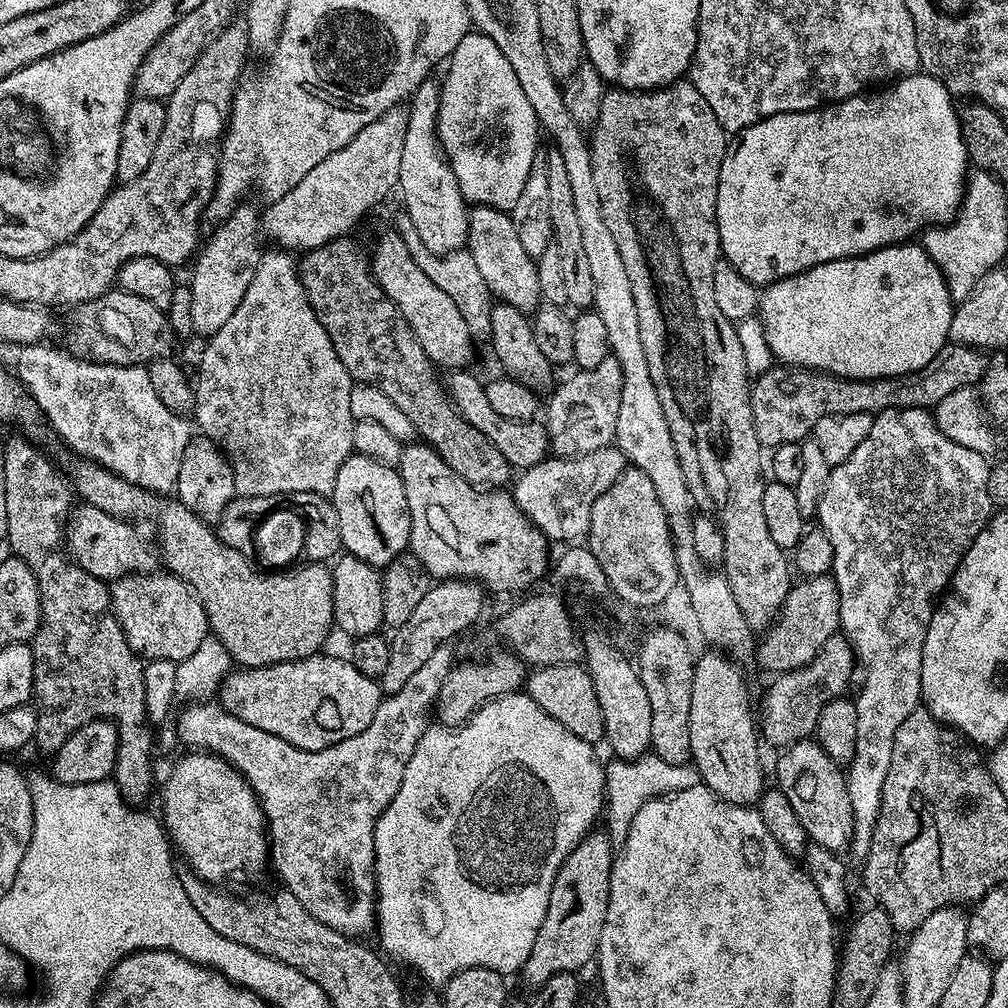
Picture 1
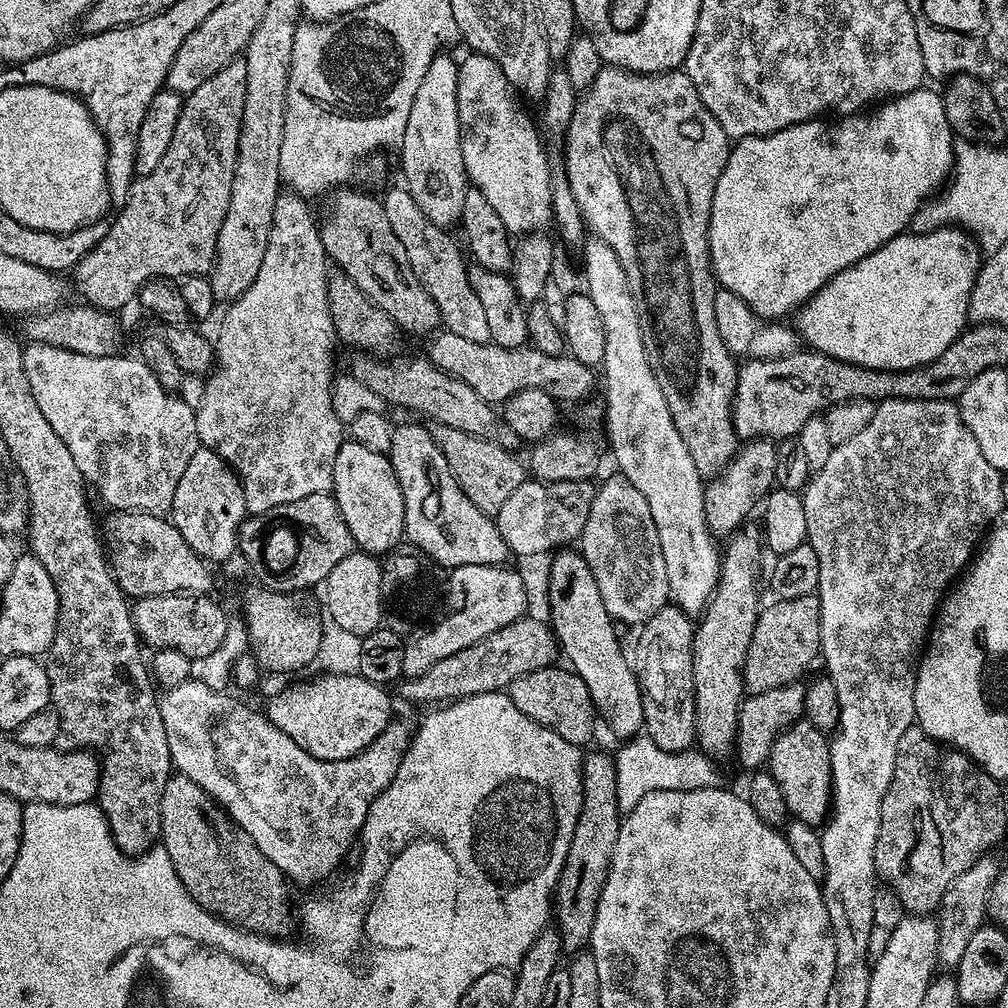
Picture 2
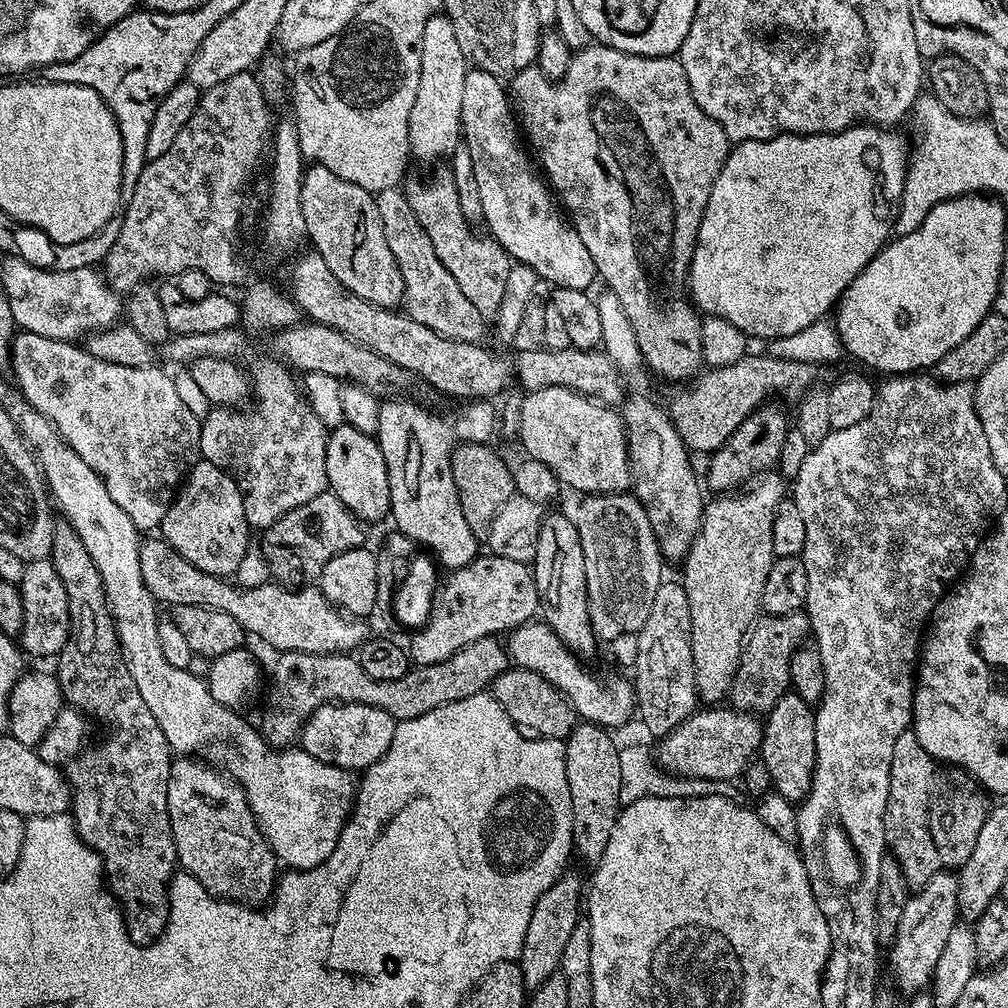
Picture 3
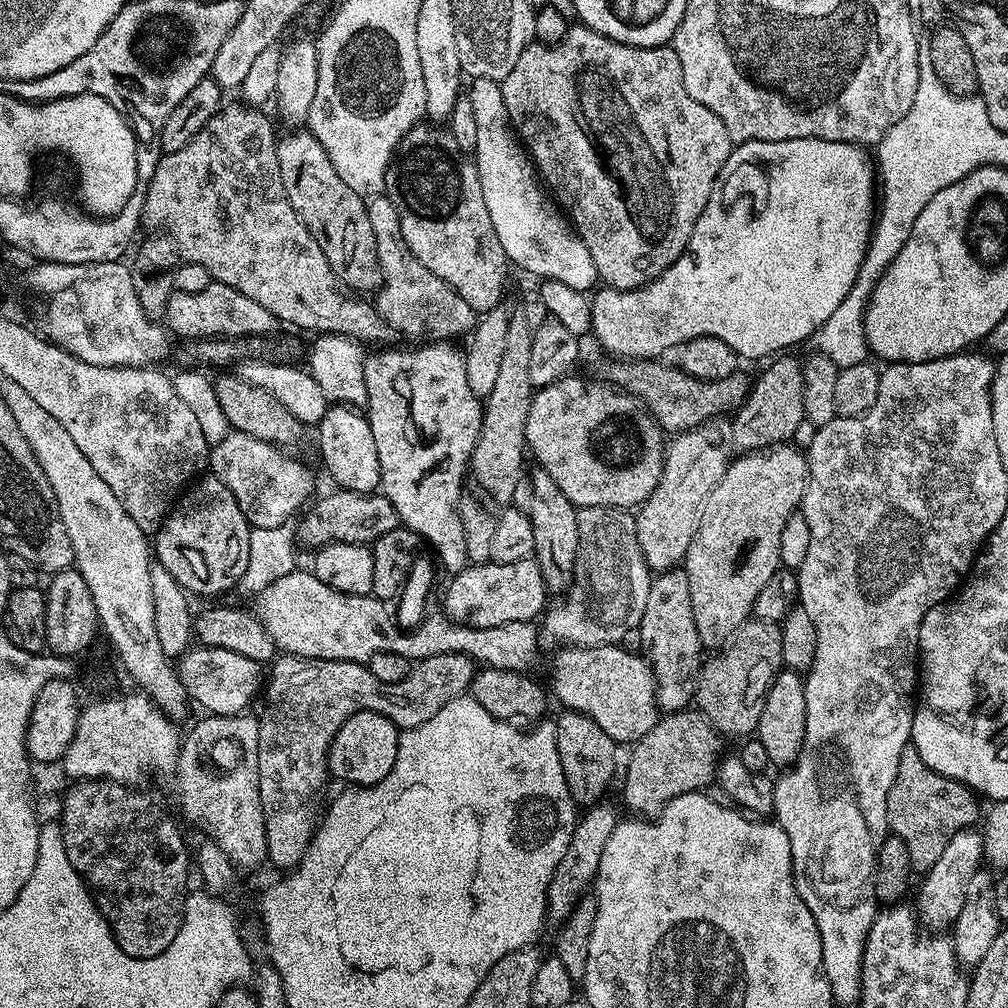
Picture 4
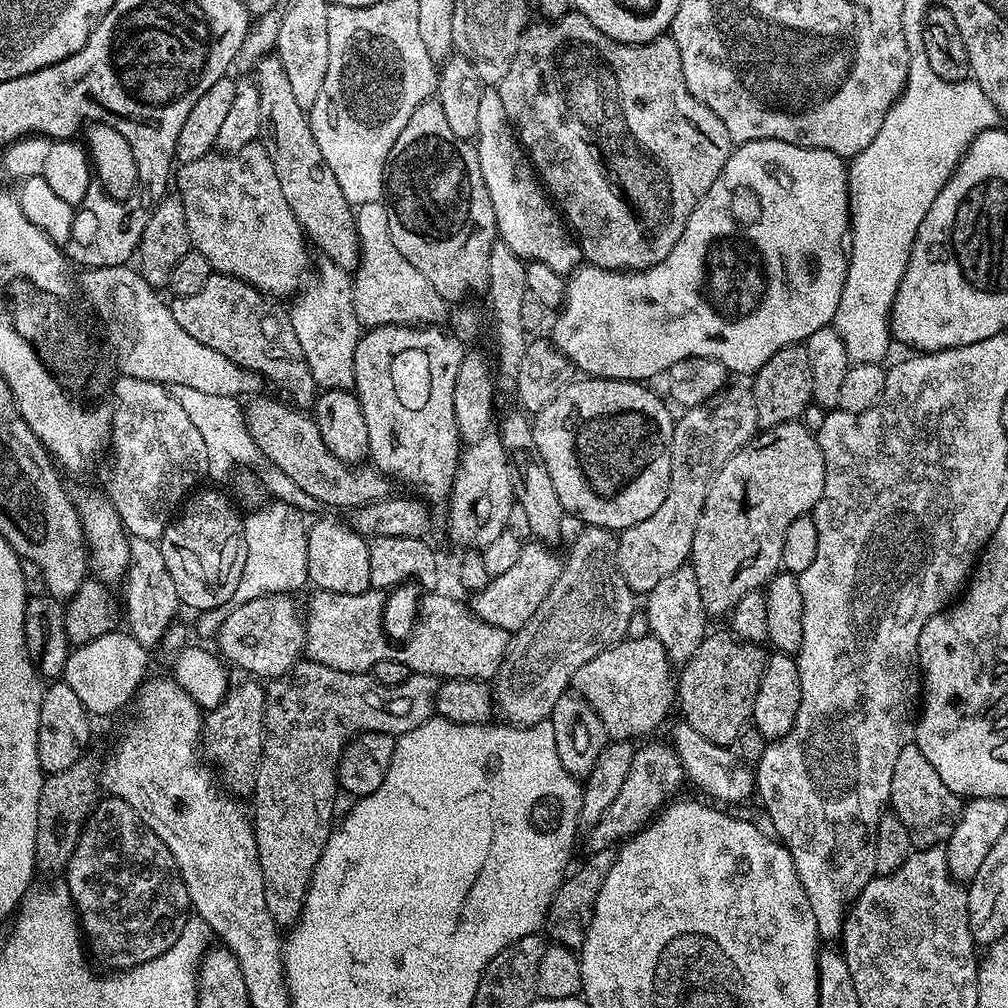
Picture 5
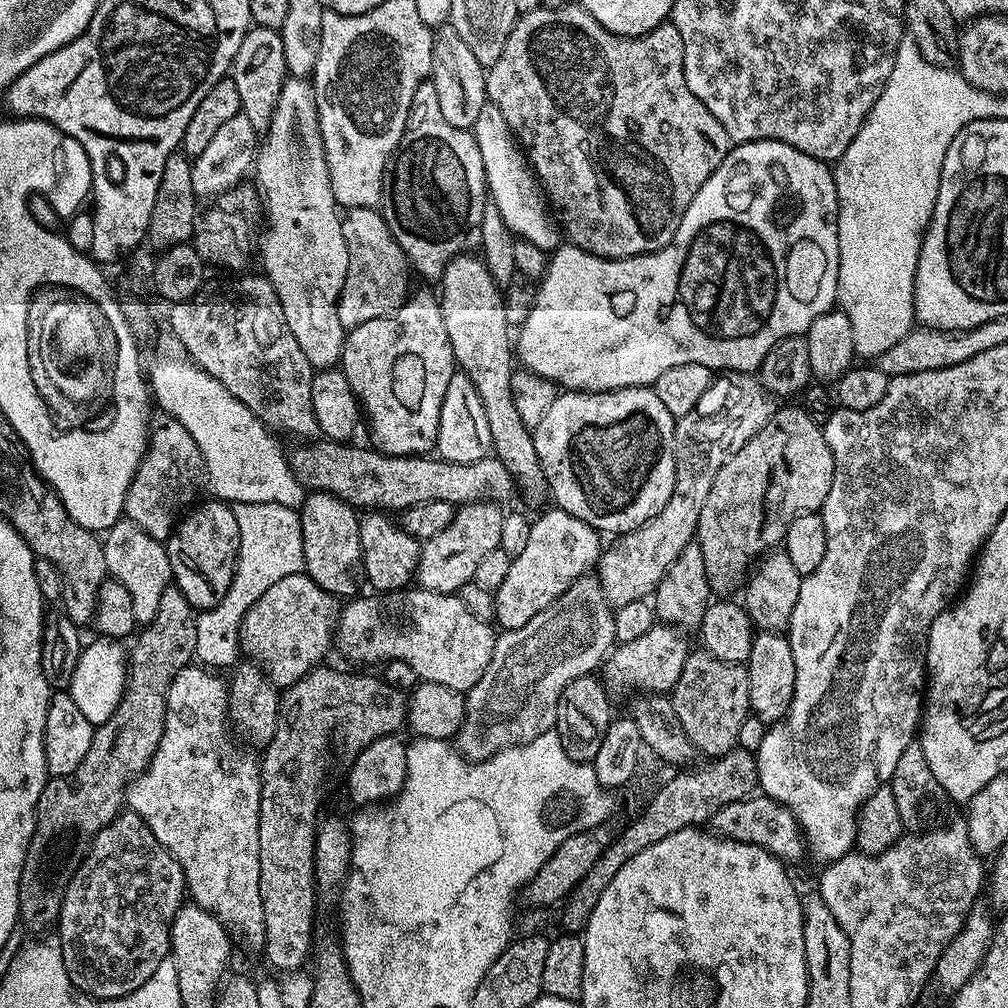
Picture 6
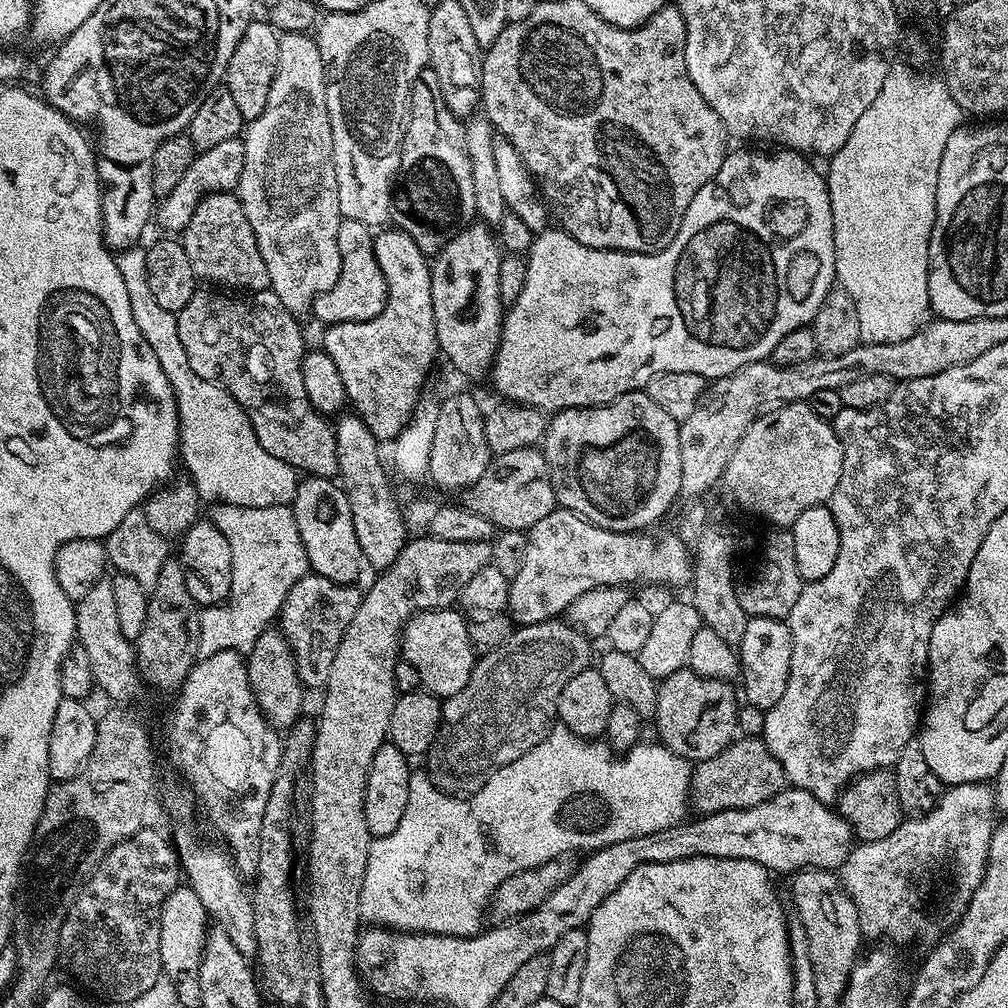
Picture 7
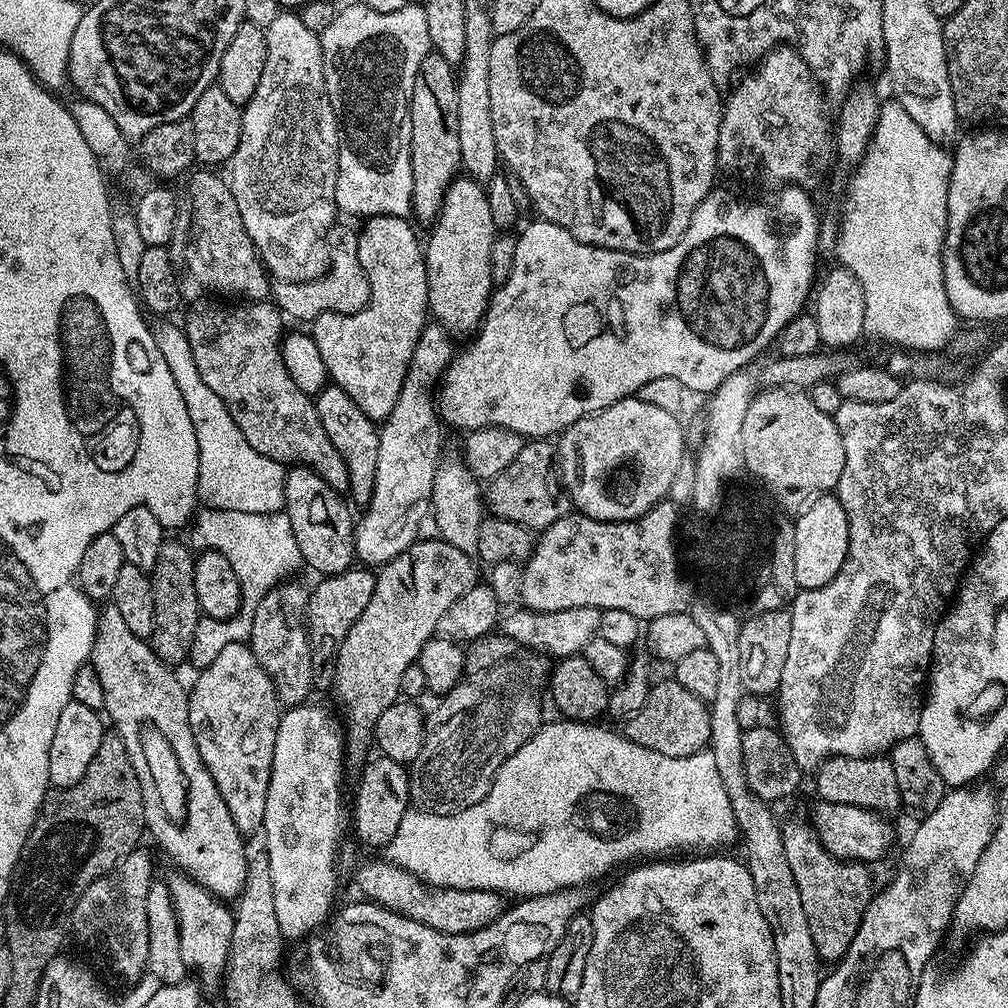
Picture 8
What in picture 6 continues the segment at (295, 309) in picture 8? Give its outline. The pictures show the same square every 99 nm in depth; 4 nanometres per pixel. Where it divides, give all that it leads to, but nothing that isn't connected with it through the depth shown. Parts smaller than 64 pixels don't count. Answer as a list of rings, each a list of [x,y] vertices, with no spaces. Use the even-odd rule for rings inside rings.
[[[379,207],[349,208],[342,217],[342,236],[346,240],[349,265],[337,306],[342,326],[345,330],[351,330],[362,322],[388,316],[404,304],[410,295],[410,265],[392,237],[390,226],[384,221],[384,213]]]

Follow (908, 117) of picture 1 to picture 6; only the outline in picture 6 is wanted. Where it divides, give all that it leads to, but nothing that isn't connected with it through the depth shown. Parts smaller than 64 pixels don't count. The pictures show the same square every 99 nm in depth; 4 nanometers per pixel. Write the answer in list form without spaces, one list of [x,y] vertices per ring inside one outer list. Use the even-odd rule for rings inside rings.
[[[755,140],[729,147],[718,170],[702,182],[702,190],[694,194],[694,202],[686,206],[686,214],[682,214],[682,222],[678,222],[674,238],[670,238],[662,250],[648,252],[645,256],[603,260],[571,242],[555,249],[547,270],[538,281],[534,306],[519,324],[517,332],[520,333],[515,333],[514,352],[525,369],[569,392],[609,392],[619,388],[652,386],[658,374],[666,374],[666,370],[674,366],[686,366],[686,362],[698,362],[698,366],[724,372],[755,373],[775,344],[791,336],[804,336],[814,318],[833,311],[837,303],[837,286],[838,190],[833,169],[825,161],[802,154],[802,150],[794,150],[794,146],[786,146],[786,142]]]

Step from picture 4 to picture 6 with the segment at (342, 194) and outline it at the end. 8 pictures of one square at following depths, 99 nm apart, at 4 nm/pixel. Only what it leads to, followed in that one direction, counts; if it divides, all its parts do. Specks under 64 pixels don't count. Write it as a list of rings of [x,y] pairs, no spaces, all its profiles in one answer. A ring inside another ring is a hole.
[[[259,26],[249,28],[246,38],[242,38],[242,46],[238,46],[238,54],[234,54],[232,59],[230,78],[234,86],[238,86],[240,110],[246,114],[246,118],[250,118],[257,134],[267,132],[268,123],[278,106],[278,94],[282,94],[282,86],[289,76],[279,31]]]

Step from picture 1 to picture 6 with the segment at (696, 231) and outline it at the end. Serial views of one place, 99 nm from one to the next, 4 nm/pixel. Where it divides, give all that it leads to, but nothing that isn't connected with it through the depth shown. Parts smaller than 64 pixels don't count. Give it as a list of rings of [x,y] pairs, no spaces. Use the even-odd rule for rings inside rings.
[[[569,2],[561,8],[535,8],[532,12],[525,12],[517,19],[516,25],[510,30],[510,38],[506,38],[506,46],[502,50],[498,62],[494,62],[487,69],[484,81],[490,103],[502,110],[510,130],[519,140],[524,149],[532,171],[536,173],[545,197],[553,209],[558,213],[558,223],[563,235],[577,248],[586,250],[603,260],[621,260],[631,256],[645,256],[648,252],[662,250],[674,238],[678,230],[678,222],[682,222],[682,214],[686,214],[686,206],[694,202],[694,194],[702,190],[702,182],[718,170],[718,166],[726,158],[730,141],[726,130],[722,130],[722,122],[694,98],[690,86],[686,86],[684,73],[684,47],[682,34],[671,24],[665,22],[644,36],[619,36],[606,26],[602,26],[579,3]]]

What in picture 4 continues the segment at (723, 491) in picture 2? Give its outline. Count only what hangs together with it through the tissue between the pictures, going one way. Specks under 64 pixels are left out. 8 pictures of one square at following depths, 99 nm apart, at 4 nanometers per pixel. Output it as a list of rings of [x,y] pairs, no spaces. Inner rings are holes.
[[[780,354],[769,359],[764,366],[760,377],[751,381],[748,397],[731,417],[733,420],[732,428],[730,424],[730,444],[740,454],[759,452],[766,448],[773,448],[775,444],[791,441],[798,422],[804,419],[803,363],[799,359],[795,360],[792,354]]]

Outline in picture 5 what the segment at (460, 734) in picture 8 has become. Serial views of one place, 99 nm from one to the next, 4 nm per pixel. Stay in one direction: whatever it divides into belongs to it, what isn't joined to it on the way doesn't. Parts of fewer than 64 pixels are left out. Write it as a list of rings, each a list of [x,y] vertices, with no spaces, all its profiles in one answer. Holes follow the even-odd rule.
[[[593,526],[581,529],[568,552],[568,560],[566,556],[563,561],[554,590],[550,590],[550,594],[546,594],[546,602],[534,610],[534,618],[530,618],[530,622],[526,622],[526,626],[519,628],[509,639],[508,653],[504,656],[500,672],[494,677],[494,704],[509,725],[527,726],[549,719],[554,702],[569,691],[578,666],[586,666],[590,658],[625,639],[630,618],[638,611],[637,593],[632,591],[620,572],[617,533],[610,528]]]

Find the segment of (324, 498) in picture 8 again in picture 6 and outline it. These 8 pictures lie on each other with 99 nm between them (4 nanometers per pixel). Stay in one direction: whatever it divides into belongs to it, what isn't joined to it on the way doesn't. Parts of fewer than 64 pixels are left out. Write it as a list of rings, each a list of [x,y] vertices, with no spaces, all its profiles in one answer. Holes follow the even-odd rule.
[[[309,491],[298,513],[304,551],[303,571],[323,592],[337,598],[355,597],[361,591],[364,580],[362,542],[358,538],[360,516],[357,509],[329,492]]]

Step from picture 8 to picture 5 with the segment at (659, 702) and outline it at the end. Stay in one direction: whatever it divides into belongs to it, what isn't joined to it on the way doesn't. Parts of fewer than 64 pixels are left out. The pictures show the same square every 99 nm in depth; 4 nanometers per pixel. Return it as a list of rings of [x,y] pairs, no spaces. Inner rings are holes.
[[[705,635],[703,642],[694,650],[694,654],[685,662],[678,672],[678,712],[682,715],[683,723],[694,726],[702,738],[706,738],[715,744],[725,746],[735,745],[740,737],[740,731],[749,727],[752,711],[754,710],[754,698],[758,694],[758,682],[762,682],[765,649],[753,642],[741,642],[739,639],[728,636]]]

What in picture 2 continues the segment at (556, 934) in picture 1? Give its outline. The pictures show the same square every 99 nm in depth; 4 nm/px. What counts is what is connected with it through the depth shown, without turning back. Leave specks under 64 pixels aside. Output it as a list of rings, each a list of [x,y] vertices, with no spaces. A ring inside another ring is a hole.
[[[604,752],[587,753],[584,756],[582,810],[578,814],[578,822],[570,838],[570,850],[566,850],[566,862],[560,871],[554,893],[554,924],[565,953],[575,954],[591,941],[594,914],[602,886],[608,877],[610,862],[614,858],[621,819],[616,801],[615,759],[609,753],[608,756]]]

